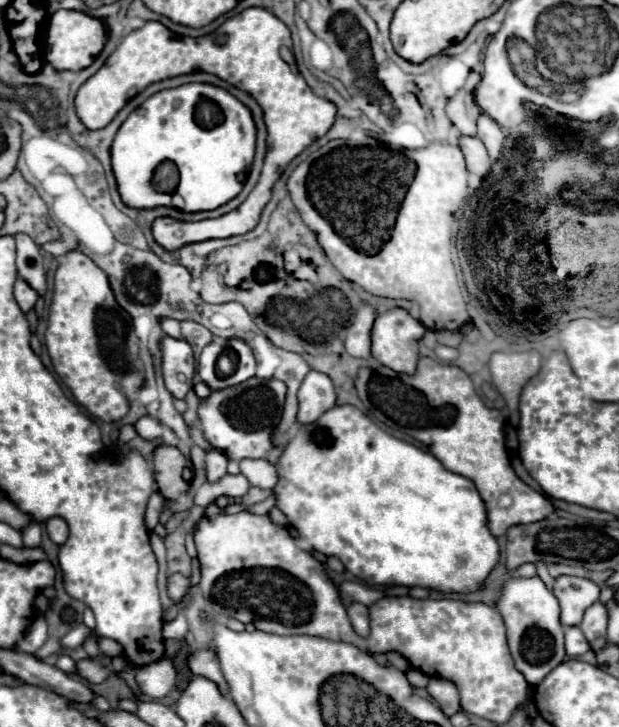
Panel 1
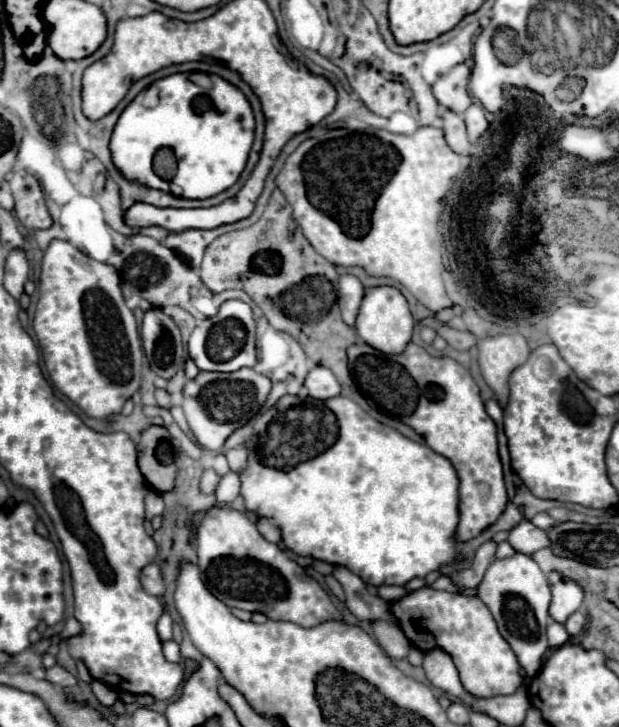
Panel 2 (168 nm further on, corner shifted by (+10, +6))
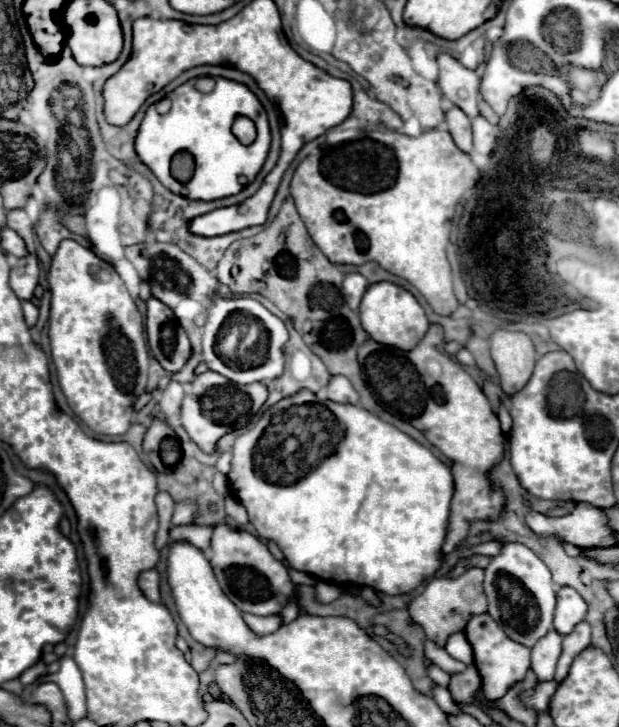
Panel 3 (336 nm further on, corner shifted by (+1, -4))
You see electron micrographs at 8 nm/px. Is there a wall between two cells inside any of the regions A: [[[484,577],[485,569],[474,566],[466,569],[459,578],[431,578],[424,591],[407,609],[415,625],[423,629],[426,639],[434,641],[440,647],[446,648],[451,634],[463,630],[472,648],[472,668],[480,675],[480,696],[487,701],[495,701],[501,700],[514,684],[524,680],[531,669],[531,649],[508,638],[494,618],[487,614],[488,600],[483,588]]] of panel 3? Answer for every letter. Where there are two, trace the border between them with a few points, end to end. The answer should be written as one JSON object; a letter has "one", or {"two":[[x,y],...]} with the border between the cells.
{"A":{"two":[[486,613],[474,613],[466,621],[462,629]]}}

